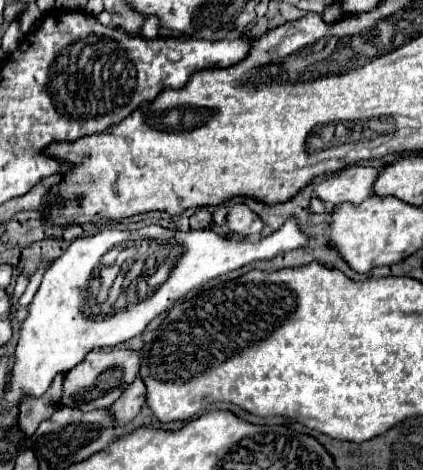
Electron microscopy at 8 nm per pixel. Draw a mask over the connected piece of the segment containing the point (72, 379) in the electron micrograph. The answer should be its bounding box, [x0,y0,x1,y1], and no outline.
[61,349,141,411]

